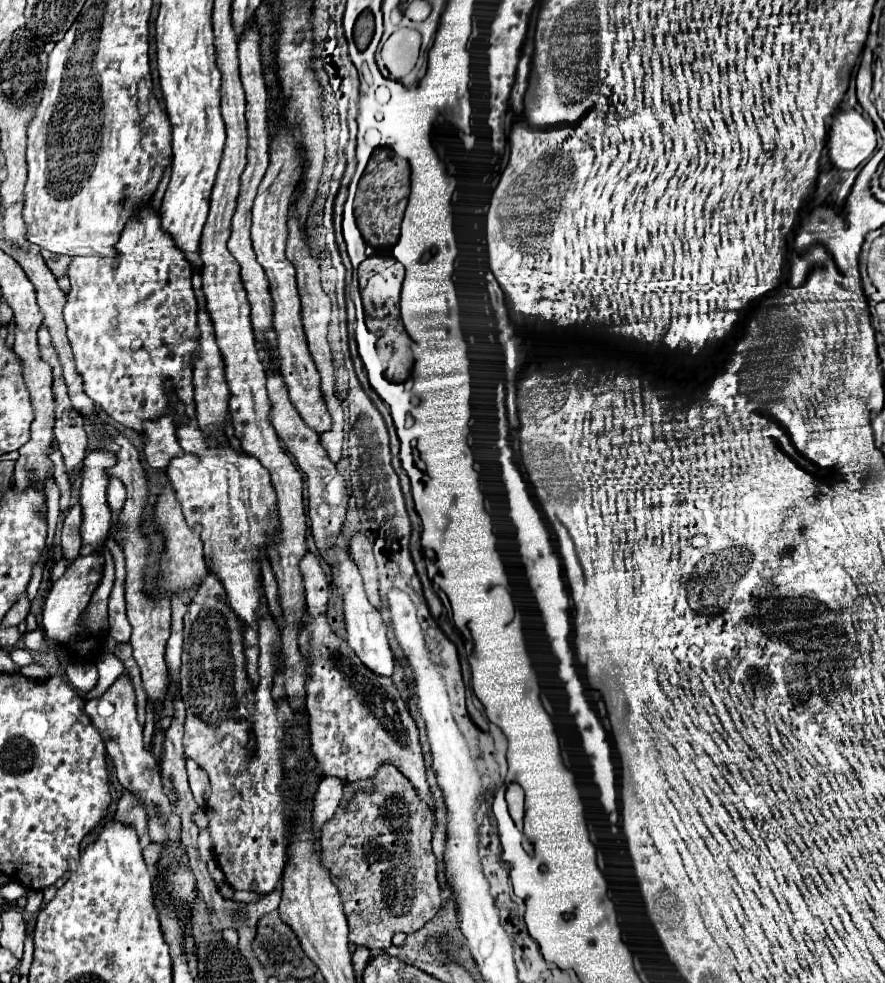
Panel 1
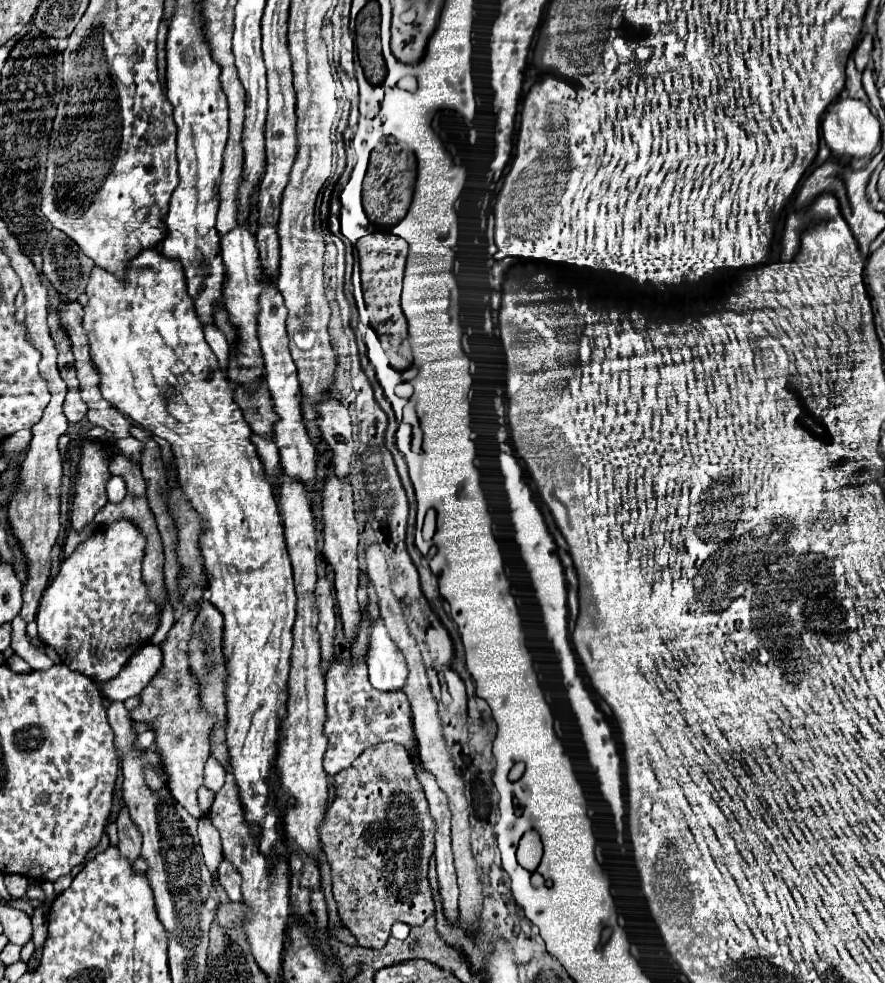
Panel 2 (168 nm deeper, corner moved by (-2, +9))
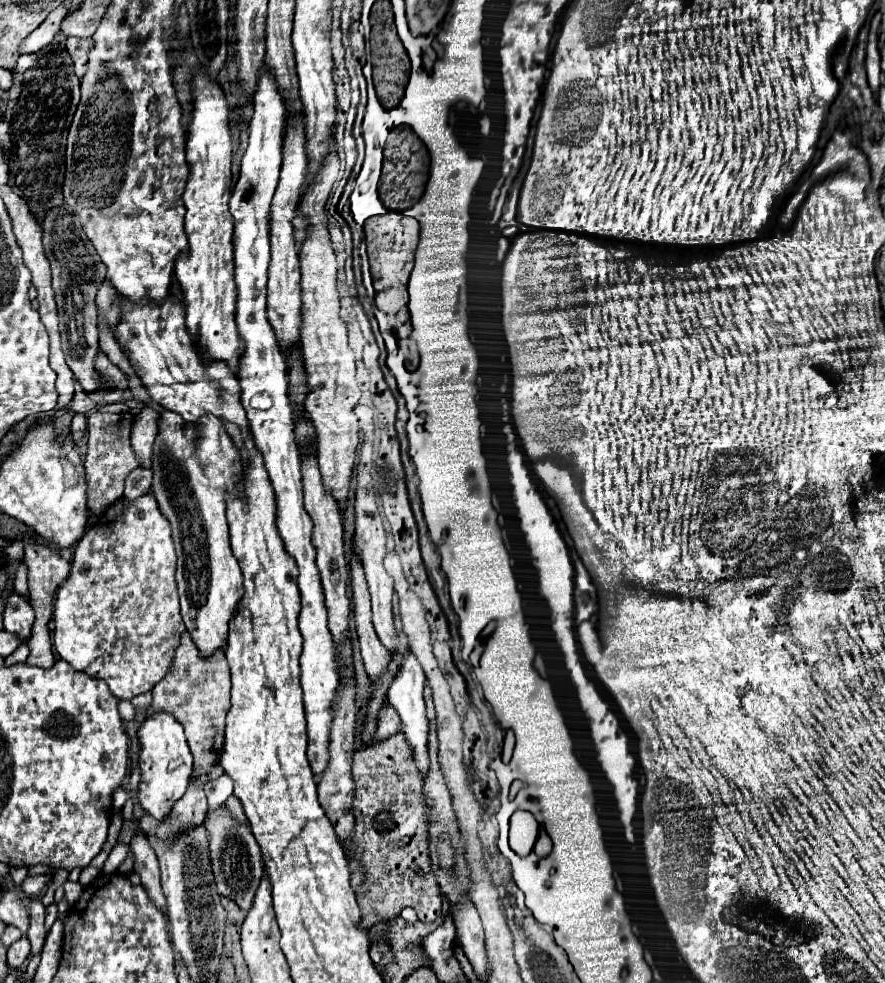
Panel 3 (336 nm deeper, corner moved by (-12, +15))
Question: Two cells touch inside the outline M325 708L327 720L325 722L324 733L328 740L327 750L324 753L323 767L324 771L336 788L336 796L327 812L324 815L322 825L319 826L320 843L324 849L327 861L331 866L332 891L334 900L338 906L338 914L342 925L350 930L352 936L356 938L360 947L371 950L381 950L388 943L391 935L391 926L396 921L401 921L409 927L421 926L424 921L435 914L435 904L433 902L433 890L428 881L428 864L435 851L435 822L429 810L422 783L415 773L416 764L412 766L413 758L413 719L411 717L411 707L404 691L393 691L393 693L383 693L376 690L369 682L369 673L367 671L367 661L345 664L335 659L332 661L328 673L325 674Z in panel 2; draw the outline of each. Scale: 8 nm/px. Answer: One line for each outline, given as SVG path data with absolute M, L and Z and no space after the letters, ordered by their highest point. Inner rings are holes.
M335 659L325 674L325 708L327 720L324 733L328 740L323 767L329 778L349 768L360 754L378 743L395 742L412 754L413 719L404 691L383 693L369 682L367 661L345 664Z
M395 742L378 743L364 750L353 765L331 778L336 796L319 826L320 843L331 866L332 891L342 925L350 930L360 947L381 950L388 943L391 926L401 921L421 926L435 914L428 864L435 851L435 822L422 783L412 766L413 754Z

